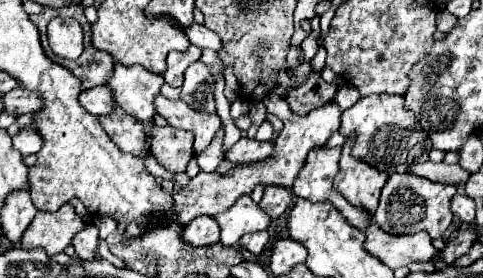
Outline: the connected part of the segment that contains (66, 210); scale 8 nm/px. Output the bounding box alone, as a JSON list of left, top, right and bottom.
[22,204,84,256]

